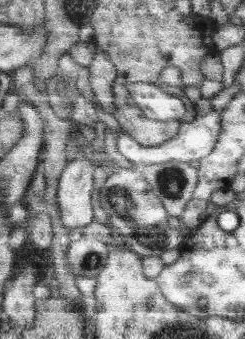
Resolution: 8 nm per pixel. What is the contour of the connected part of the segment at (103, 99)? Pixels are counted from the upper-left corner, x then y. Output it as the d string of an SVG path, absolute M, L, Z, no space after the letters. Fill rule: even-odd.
M98 47L95 62L89 69L91 72L90 82L96 99L101 108L112 115L116 107L112 86L118 75L114 62L111 62L108 54L101 47Z

